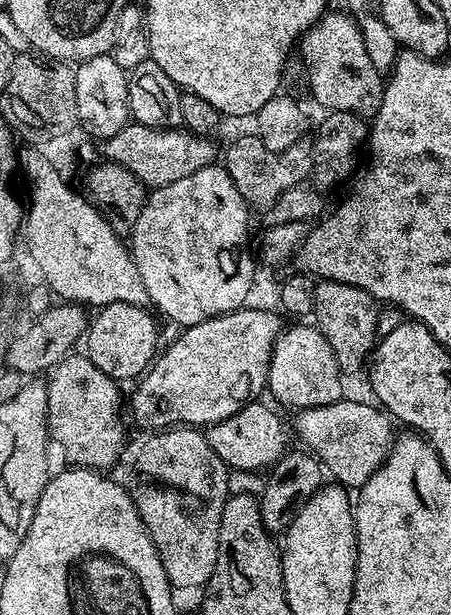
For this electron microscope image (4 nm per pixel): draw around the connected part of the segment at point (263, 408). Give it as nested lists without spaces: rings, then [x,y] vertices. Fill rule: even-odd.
[[[262,402],[244,404],[231,418],[208,425],[204,433],[211,449],[215,450],[227,468],[234,473],[257,472],[276,464],[277,459],[290,447],[291,432],[285,424]],[[286,428],[286,429],[285,429]],[[237,471],[237,472],[236,472]]]

